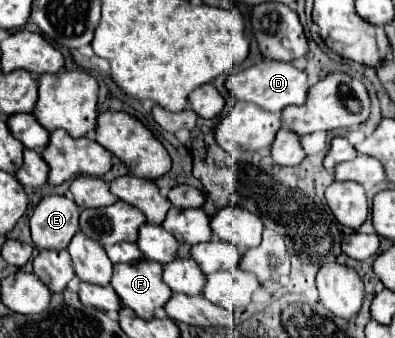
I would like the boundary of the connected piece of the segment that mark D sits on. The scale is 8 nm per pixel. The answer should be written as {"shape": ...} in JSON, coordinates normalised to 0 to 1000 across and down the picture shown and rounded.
{"shape":[[[666,175],[661,186],[646,186],[625,204],[605,204],[600,216],[580,222],[575,263],[595,293],[646,305],[661,322],[696,334],[696,328],[716,328],[727,311],[767,311],[777,293],[782,246],[772,204],[757,204],[742,186],[722,186],[722,180]]]}

